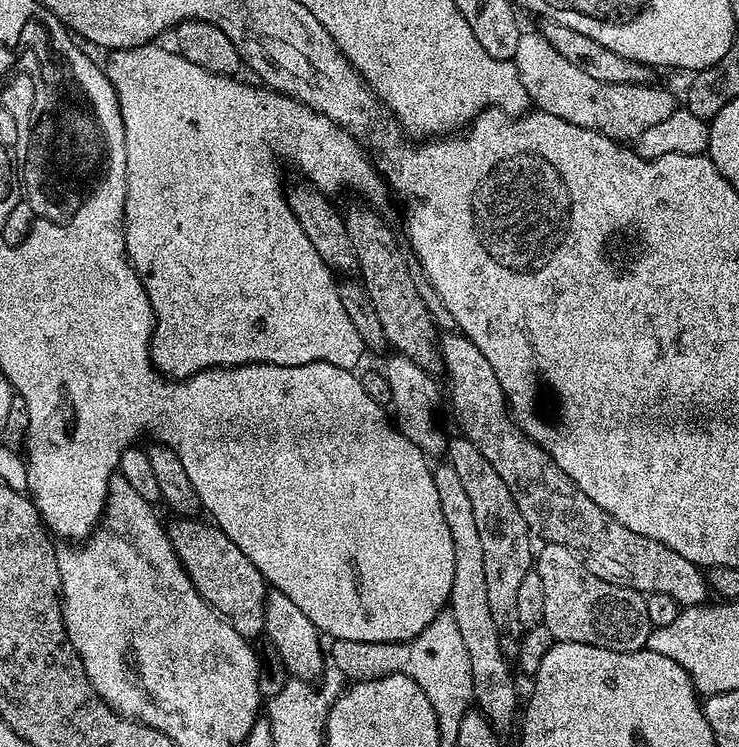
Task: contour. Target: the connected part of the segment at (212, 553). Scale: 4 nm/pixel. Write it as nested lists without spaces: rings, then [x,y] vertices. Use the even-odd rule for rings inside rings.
[[[176,518],[173,521],[173,524],[167,525],[168,537],[198,594],[224,619],[229,620],[238,634],[249,638],[259,637],[264,630],[270,591],[264,575],[215,524],[203,524],[200,518]]]

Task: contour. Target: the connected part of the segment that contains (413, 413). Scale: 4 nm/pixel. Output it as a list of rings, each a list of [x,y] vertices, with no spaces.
[[[392,354],[392,357],[382,365],[382,371],[386,382],[390,382],[390,398],[392,399],[390,412],[393,412],[391,412],[391,415],[394,417],[394,423],[399,428],[400,433],[410,442],[414,442],[414,446],[429,457],[443,457],[448,447],[449,437],[444,436],[439,422],[436,421],[436,411],[440,408],[440,392],[442,396],[442,388],[436,385],[435,378],[431,376],[433,373],[427,368],[419,368],[408,356],[399,354]]]

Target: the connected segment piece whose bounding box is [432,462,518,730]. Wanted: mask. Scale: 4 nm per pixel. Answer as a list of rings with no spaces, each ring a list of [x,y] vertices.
[[[440,462],[440,465],[435,465],[432,468],[432,477],[434,478],[434,486],[438,486],[438,503],[442,506],[442,514],[446,517],[446,526],[450,526],[450,536],[454,538],[454,586],[450,590],[450,598],[448,599],[450,605],[450,611],[454,622],[458,622],[458,630],[462,634],[462,642],[466,642],[466,654],[470,654],[470,669],[473,671],[473,694],[475,703],[478,705],[479,711],[484,713],[484,716],[491,722],[492,727],[497,730],[503,730],[508,728],[518,716],[518,704],[516,708],[516,680],[512,677],[512,668],[510,665],[509,657],[504,655],[502,646],[500,645],[500,639],[498,638],[498,630],[494,626],[492,615],[490,615],[490,606],[488,605],[486,595],[486,561],[482,558],[482,541],[478,534],[478,525],[474,522],[474,510],[470,510],[470,498],[466,494],[465,488],[462,486],[462,482],[458,478],[458,470],[454,470],[454,466],[447,462]]]

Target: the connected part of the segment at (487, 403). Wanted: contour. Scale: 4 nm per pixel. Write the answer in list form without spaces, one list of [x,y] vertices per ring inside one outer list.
[[[462,334],[443,337],[442,358],[448,366],[448,384],[446,392],[452,395],[452,412],[460,423],[463,435],[482,454],[486,454],[486,462],[502,474],[506,486],[510,486],[510,494],[514,494],[514,502],[518,502],[518,510],[522,510],[522,518],[526,518],[526,526],[529,532],[537,537],[545,536],[543,539],[549,544],[561,544],[576,553],[583,560],[584,565],[598,578],[615,584],[625,584],[626,587],[636,592],[665,592],[673,596],[681,606],[695,606],[703,604],[709,599],[710,589],[705,573],[694,562],[682,558],[670,546],[658,542],[654,538],[646,538],[642,534],[634,534],[634,530],[626,530],[622,522],[618,522],[602,506],[598,506],[569,478],[555,462],[552,461],[548,449],[539,448],[537,444],[516,425],[512,419],[509,409],[506,407],[504,391],[494,374],[494,366],[486,362],[486,354],[478,350],[472,341]]]

